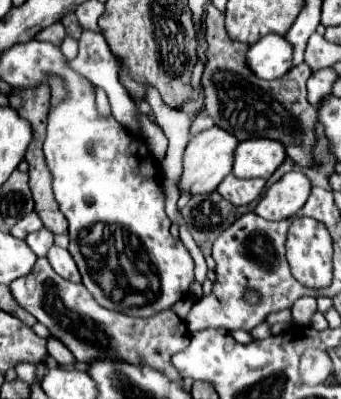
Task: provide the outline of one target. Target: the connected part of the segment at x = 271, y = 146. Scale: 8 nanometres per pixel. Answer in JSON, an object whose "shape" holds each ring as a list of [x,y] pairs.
{"shape":[[[251,139],[241,141],[235,149],[233,175],[239,179],[261,177],[269,179],[273,171],[283,163],[285,147],[273,139]]]}

